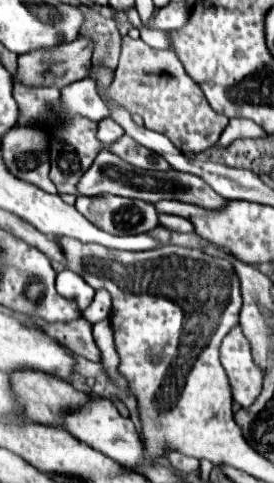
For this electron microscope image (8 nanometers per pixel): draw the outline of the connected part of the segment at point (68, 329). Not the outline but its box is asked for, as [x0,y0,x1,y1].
[33,317,99,361]

